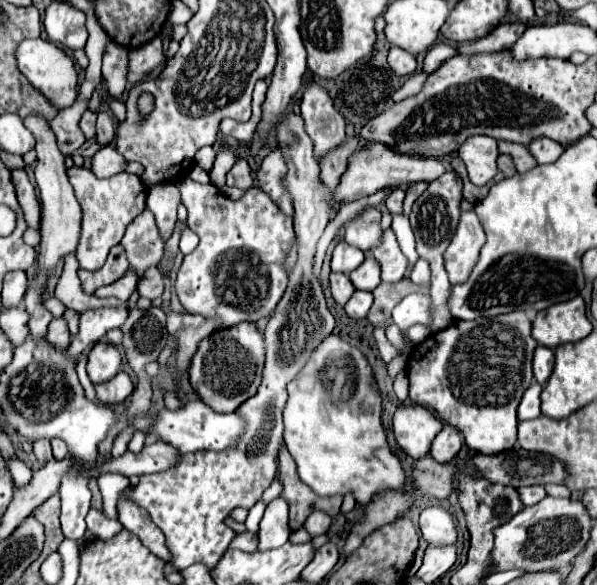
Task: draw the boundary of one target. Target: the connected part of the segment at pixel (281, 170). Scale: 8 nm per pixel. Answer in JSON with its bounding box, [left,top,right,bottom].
[255,147,293,215]

